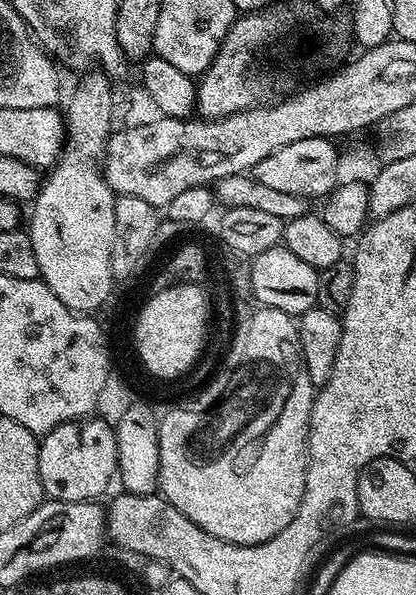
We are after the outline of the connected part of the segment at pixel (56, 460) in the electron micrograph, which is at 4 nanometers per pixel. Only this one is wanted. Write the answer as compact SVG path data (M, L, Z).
M90 415L80 421L68 421L59 427L55 427L50 433L44 434L40 438L39 448L37 450L39 455L39 479L41 480L41 492L46 498L54 501L97 501L100 498L100 493L108 487L109 484L114 484L115 478L118 476L117 472L117 435L112 424L109 425L105 421L100 421L97 415Z

